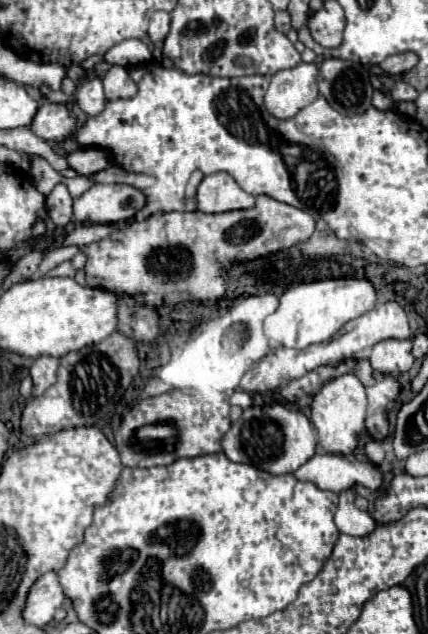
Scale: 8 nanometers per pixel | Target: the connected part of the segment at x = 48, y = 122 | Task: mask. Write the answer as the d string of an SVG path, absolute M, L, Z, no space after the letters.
M43 103L31 121L31 131L45 141L63 141L73 135L75 127L77 123L69 115L67 107L59 103Z

